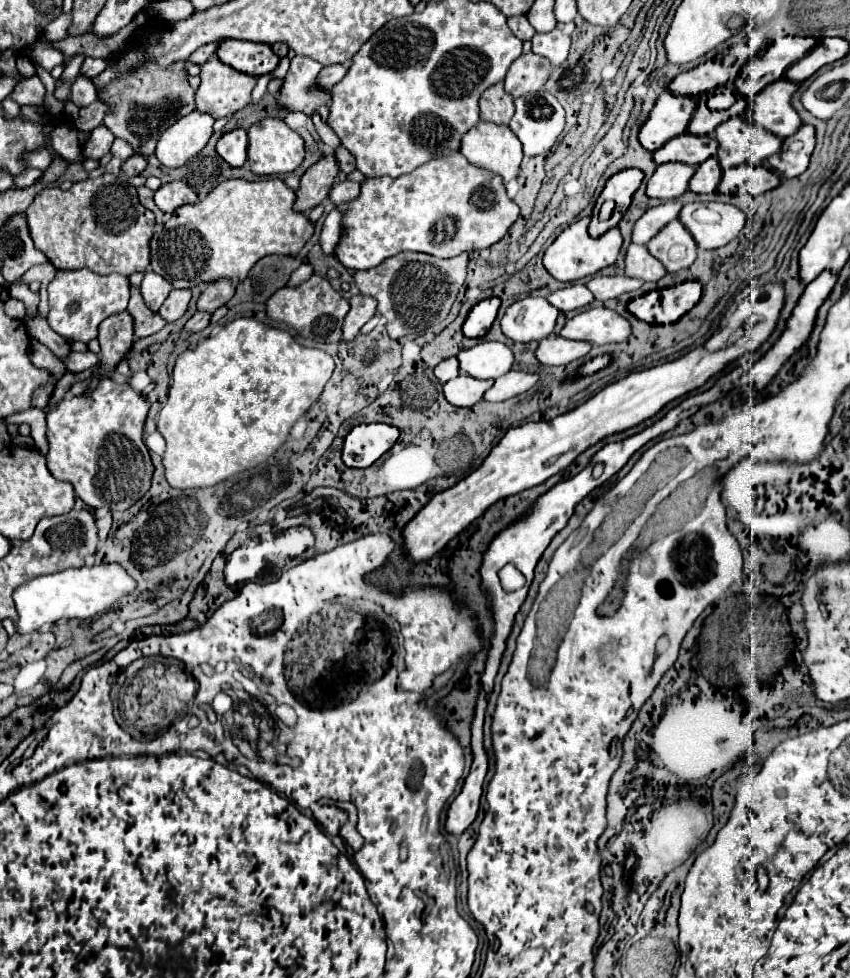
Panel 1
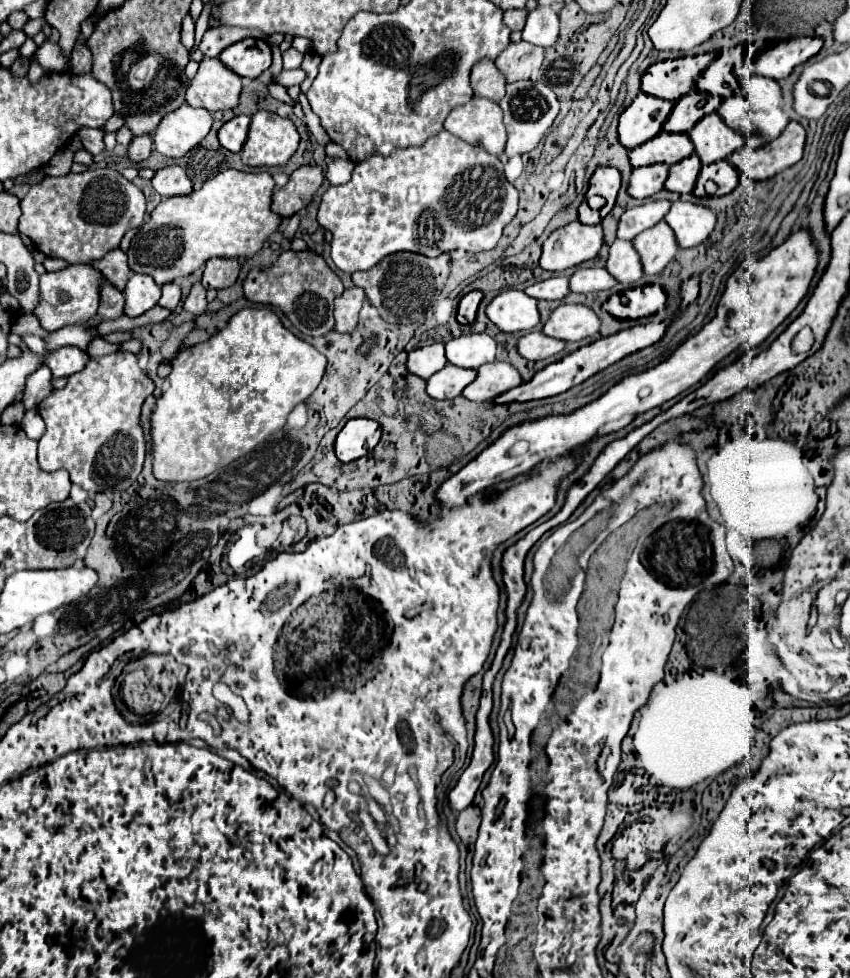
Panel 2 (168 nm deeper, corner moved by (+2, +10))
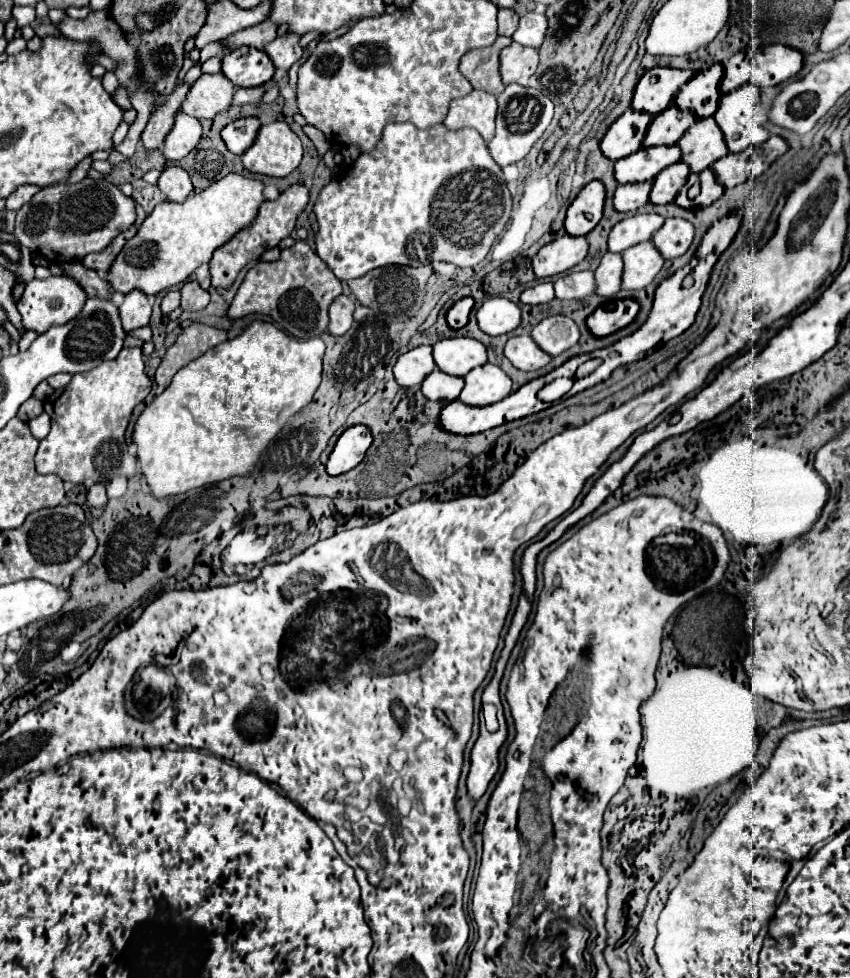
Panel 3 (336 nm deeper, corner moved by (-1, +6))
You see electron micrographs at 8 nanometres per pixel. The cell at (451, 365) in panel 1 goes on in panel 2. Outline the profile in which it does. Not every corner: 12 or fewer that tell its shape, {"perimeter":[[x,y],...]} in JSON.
{"perimeter":[[443,343],[413,349],[407,371],[429,379],[445,365]]}

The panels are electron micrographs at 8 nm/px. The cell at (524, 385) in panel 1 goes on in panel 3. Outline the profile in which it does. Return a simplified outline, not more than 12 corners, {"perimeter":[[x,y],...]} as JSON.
{"perimeter":[[492,363],[472,369],[460,401],[492,405],[512,393],[512,379]]}

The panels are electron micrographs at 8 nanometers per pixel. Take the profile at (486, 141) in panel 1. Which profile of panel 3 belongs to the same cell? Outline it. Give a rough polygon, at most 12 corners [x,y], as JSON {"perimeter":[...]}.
{"perimeter":[[474,89],[450,103],[444,125],[496,131],[496,97]]}

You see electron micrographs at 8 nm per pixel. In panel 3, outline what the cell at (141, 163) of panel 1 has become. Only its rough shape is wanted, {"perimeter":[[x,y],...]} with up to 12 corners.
{"perimeter":[[182,83],[152,113],[142,143],[146,151],[160,149],[174,125],[190,85]]}

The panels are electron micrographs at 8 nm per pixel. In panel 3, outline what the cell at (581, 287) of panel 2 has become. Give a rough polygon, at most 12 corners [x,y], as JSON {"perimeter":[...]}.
{"perimeter":[[594,271],[554,281],[558,299],[586,299],[596,291]]}

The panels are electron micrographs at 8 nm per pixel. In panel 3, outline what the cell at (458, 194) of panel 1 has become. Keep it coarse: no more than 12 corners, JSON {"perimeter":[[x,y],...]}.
{"perimeter":[[388,125],[316,201],[338,279],[474,267],[510,219],[476,129]]}

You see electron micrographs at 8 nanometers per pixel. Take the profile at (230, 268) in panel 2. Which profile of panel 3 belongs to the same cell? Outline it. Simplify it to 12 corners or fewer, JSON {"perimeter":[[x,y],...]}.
{"perimeter":[[294,183],[264,201],[248,229],[210,261],[212,287],[240,269],[294,231],[310,189]]}

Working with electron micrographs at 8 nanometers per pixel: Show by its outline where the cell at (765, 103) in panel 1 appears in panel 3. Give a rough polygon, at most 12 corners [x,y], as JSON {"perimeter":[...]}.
{"perimeter":[[744,83],[720,97],[714,119],[732,153],[770,139],[762,87]]}

